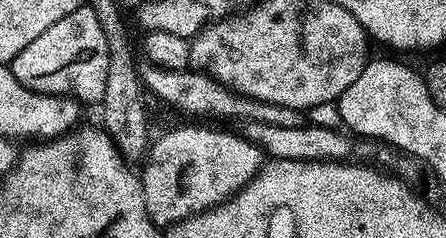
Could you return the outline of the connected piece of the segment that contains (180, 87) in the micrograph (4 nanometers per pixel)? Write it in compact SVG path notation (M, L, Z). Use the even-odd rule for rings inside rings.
M147 64L140 69L142 85L163 102L191 114L207 114L219 118L239 118L238 121L253 120L271 122L275 126L304 127L312 124L306 109L275 106L262 100L241 96L225 88L217 80L192 69L167 71Z

